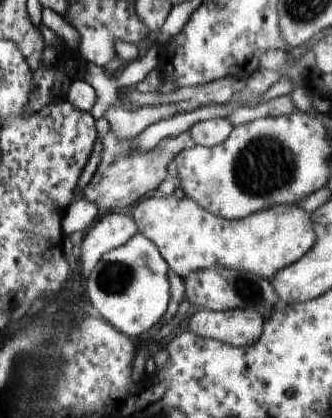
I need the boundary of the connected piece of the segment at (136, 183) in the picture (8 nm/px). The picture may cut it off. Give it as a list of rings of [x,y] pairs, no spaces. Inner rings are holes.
[[[111,131],[102,136],[101,162],[84,188],[81,198],[103,210],[127,208],[141,199],[151,198],[157,193],[159,185],[169,178],[167,164],[182,150],[193,148],[196,145],[189,133],[184,132],[179,136],[163,139],[154,149],[150,149],[146,153],[135,154],[132,152],[132,144],[135,139],[136,137],[130,140],[117,140]]]

